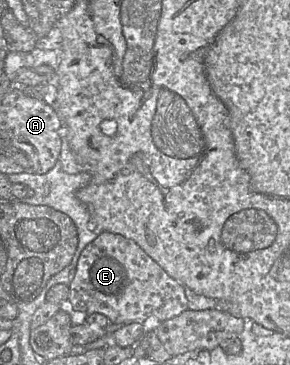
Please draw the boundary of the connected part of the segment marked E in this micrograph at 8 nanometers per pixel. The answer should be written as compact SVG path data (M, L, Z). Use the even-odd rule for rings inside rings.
M106 231L100 232L97 237L88 245L86 245L86 247L80 253L76 265L75 274L69 284L68 301L71 303L75 311L80 311L87 315L92 313L103 314L108 318L109 322L113 324L129 324L134 322L143 324L144 321L149 317L155 317L159 321L163 322L179 315L180 313L188 309L187 296L183 285L170 277L166 273L166 271L161 266L159 266L149 255L147 255L133 240L128 239L122 235Z

